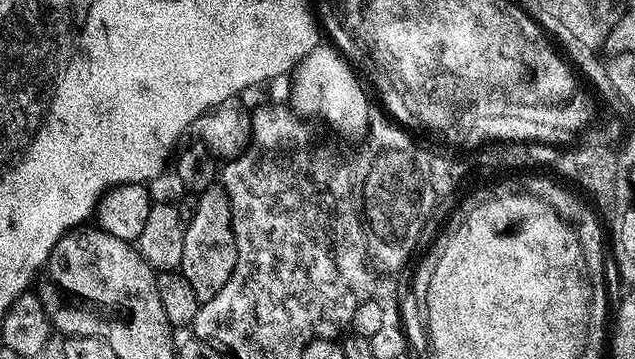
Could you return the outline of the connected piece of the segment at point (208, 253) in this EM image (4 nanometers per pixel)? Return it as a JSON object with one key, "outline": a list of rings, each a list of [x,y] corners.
{"outline":[[[211,186],[197,193],[195,200],[198,201],[195,202],[192,215],[185,225],[184,258],[180,271],[184,278],[188,278],[192,294],[199,302],[203,302],[214,299],[224,282],[228,282],[236,262],[236,246],[232,234],[230,199],[226,196],[226,191],[220,186]]]}

